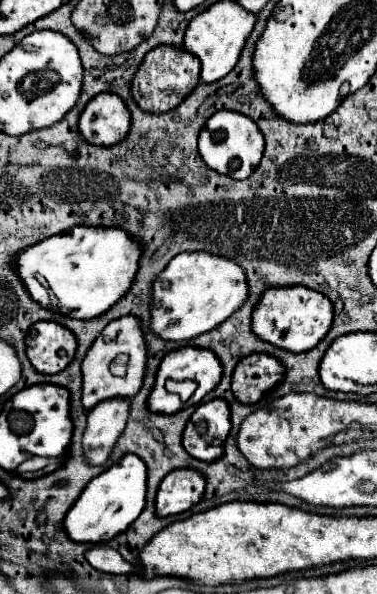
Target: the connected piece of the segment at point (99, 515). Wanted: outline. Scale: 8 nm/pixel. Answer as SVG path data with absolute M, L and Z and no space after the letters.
M127 453L119 463L91 479L91 483L83 489L79 499L67 511L63 519L65 533L75 543L105 543L115 535L129 529L129 525L139 517L145 507L145 491L147 491L147 467L145 463Z

